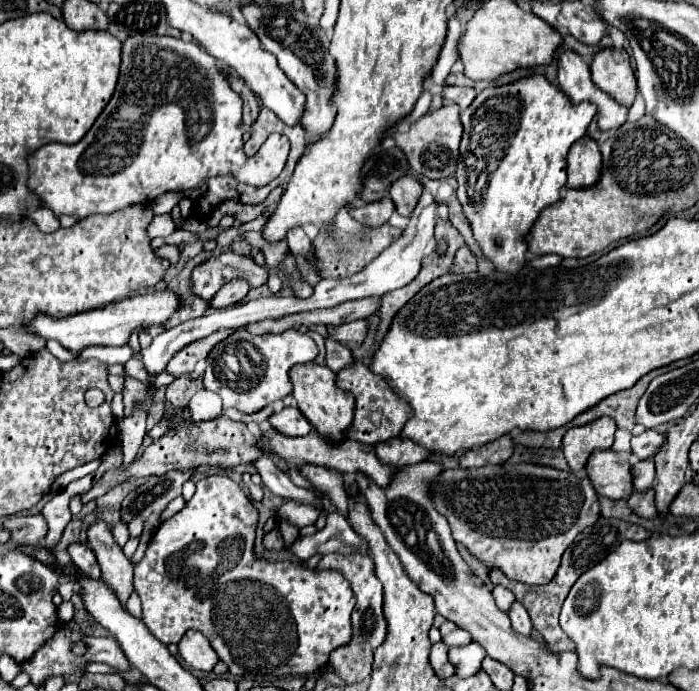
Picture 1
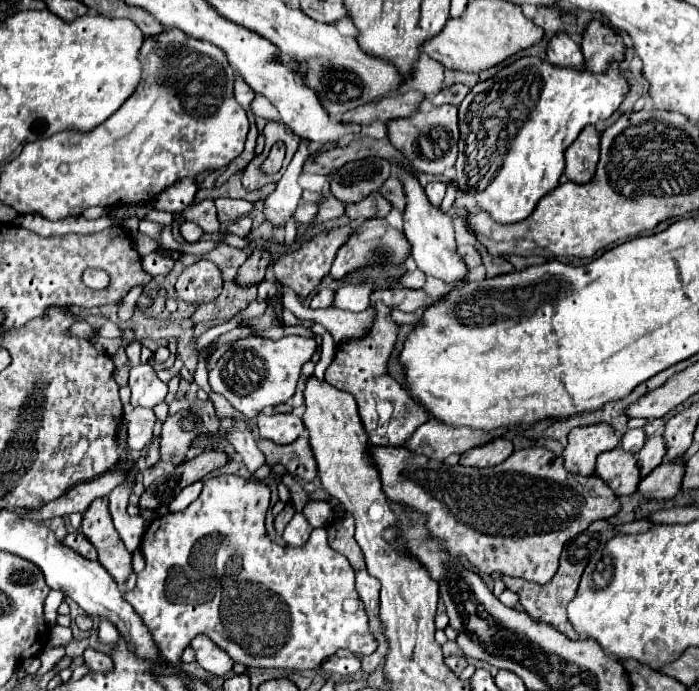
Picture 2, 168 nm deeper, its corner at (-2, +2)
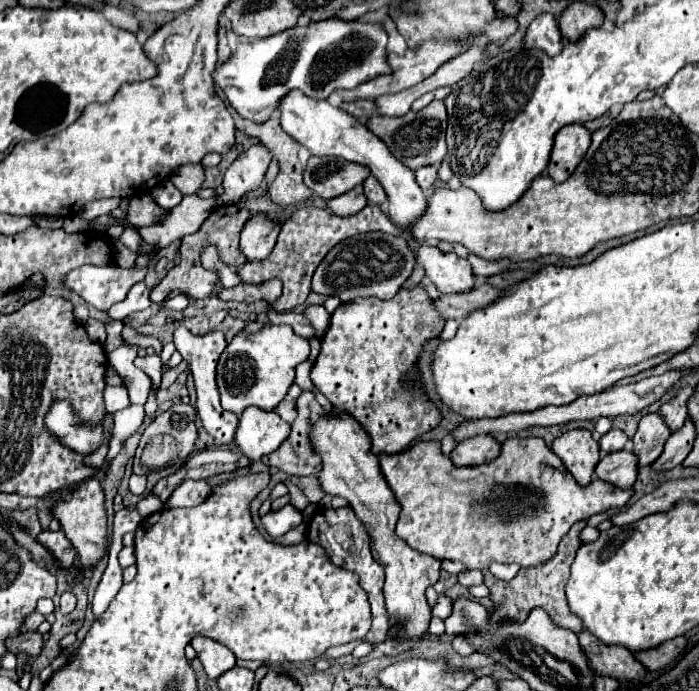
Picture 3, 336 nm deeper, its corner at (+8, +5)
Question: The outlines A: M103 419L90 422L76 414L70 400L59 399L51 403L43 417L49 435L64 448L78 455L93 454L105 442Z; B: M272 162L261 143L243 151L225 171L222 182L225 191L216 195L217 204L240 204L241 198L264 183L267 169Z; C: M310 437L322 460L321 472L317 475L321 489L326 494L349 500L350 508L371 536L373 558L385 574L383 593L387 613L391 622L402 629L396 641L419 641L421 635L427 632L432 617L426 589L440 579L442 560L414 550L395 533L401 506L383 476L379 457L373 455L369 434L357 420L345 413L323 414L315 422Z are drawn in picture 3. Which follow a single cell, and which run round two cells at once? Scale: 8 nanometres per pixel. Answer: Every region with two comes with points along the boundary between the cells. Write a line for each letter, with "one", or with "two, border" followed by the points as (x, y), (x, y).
A: one
B: one
C: one

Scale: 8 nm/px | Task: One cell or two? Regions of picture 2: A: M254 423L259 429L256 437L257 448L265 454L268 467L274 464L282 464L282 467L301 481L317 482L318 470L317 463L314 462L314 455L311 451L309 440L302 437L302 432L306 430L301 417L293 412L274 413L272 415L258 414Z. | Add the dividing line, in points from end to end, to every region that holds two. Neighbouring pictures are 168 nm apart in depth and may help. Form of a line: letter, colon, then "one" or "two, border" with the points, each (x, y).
A: two, border (300, 436), (286, 444), (275, 442), (269, 438), (258, 437)

